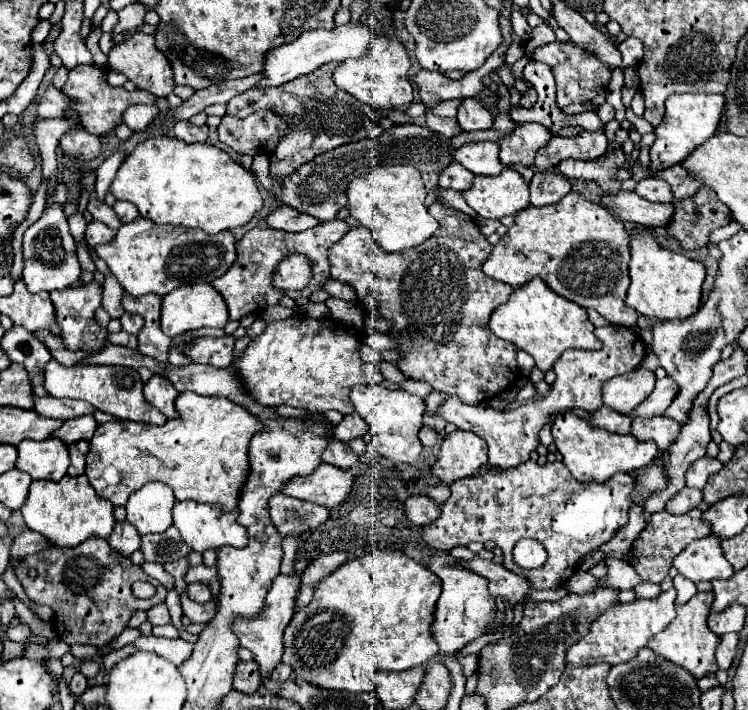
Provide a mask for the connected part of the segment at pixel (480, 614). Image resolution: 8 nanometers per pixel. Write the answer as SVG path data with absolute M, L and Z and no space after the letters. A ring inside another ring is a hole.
M436 552L430 558L430 570L442 580L442 594L436 604L432 634L440 646L440 654L444 656L454 656L456 650L464 648L470 640L482 636L496 614L494 598L488 592L488 580L484 580L484 576L468 572L468 568L460 568L458 562L460 560L450 556L450 552Z

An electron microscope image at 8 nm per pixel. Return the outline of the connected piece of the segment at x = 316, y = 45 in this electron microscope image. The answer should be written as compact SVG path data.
M346 24L346 26L336 26L332 30L312 30L312 32L304 32L300 38L296 38L290 44L278 46L272 52L264 54L264 70L260 72L260 84L256 84L256 88L272 88L272 86L280 86L286 82L296 80L298 76L304 76L316 68L320 68L326 62L332 60L346 60L346 58L356 58L356 56L364 56L366 48L370 46L372 40L372 30L364 24Z

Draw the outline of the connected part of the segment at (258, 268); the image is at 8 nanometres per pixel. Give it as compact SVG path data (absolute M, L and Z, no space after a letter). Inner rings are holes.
M336 218L330 222L322 222L314 228L308 228L304 232L284 232L284 230L272 230L272 228L254 228L250 232L246 232L242 236L242 240L236 242L236 262L230 266L230 270L216 278L212 282L212 286L222 294L222 298L226 300L228 312L230 312L230 320L240 320L246 314L254 314L254 312L262 312L266 306L274 306L280 304L280 300L286 296L286 292L280 292L276 288L272 288L270 284L270 276L274 266L290 252L302 252L306 254L314 268L312 270L312 282L308 288L322 288L320 284L330 280L330 264L328 264L328 250L330 244L336 244L346 232L350 230L350 226Z

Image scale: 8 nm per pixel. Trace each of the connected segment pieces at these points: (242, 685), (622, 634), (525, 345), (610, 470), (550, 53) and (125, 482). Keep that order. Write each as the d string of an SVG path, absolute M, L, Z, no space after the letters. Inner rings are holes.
M252 660L236 664L236 676L232 678L232 684L234 684L234 690L240 690L240 692L246 692L246 694L256 692L256 688L262 684L258 666Z
M670 588L656 598L636 598L630 604L614 604L604 612L598 620L592 622L590 632L576 640L566 652L566 662L574 666L590 666L590 664L600 664L608 662L612 666L624 664L632 660L640 648L644 648L652 636L662 632L676 616L674 610L674 600L676 600L676 590Z
M534 278L528 284L516 288L508 302L494 310L488 324L498 338L512 342L518 350L528 352L534 358L536 368L542 372L550 370L564 350L600 348L600 342L594 336L594 326L588 320L586 308L576 306L574 302L568 302L562 296L554 294L540 278Z
M558 414L552 422L552 436L558 452L562 454L562 462L578 482L606 482L616 472L636 472L648 466L658 454L658 446L654 442L638 442L630 434L622 436L592 428L586 420L574 414Z
M550 42L548 46L544 48L536 48L530 56L532 60L538 60L538 62L544 62L552 68L552 74L556 78L556 88L558 88L558 96L556 96L556 102L560 108L566 108L570 104L584 104L584 102L590 102L596 94L600 92L606 92L608 88L608 82L612 78L612 68L608 68L608 64L604 64L596 54L572 44L572 42ZM560 68L568 68L564 72L558 72Z
M184 392L176 398L178 418L164 426L140 422L100 424L90 440L86 476L104 500L124 506L128 496L146 482L164 482L174 490L176 500L218 504L226 512L238 504L238 492L248 476L248 444L262 430L262 424L246 408L228 398Z

